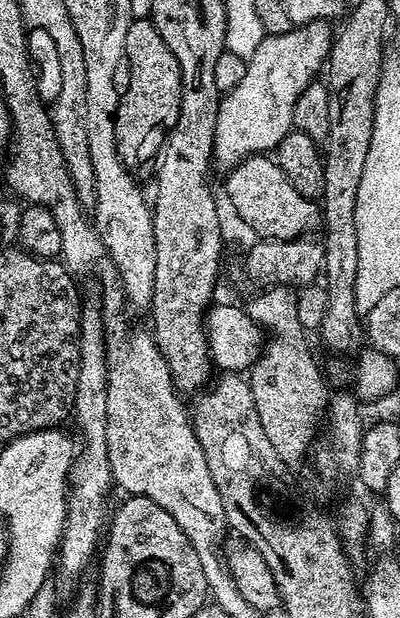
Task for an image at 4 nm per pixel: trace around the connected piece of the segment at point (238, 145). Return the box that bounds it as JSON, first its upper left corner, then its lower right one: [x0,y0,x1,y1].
[213,20,334,170]

